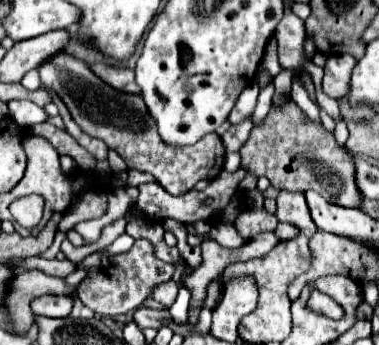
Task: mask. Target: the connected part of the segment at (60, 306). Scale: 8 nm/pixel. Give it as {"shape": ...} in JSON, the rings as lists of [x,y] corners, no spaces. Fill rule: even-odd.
{"shape":[[[38,296],[32,300],[32,312],[38,316],[50,316],[50,318],[66,318],[72,310],[72,298],[70,296]]]}

